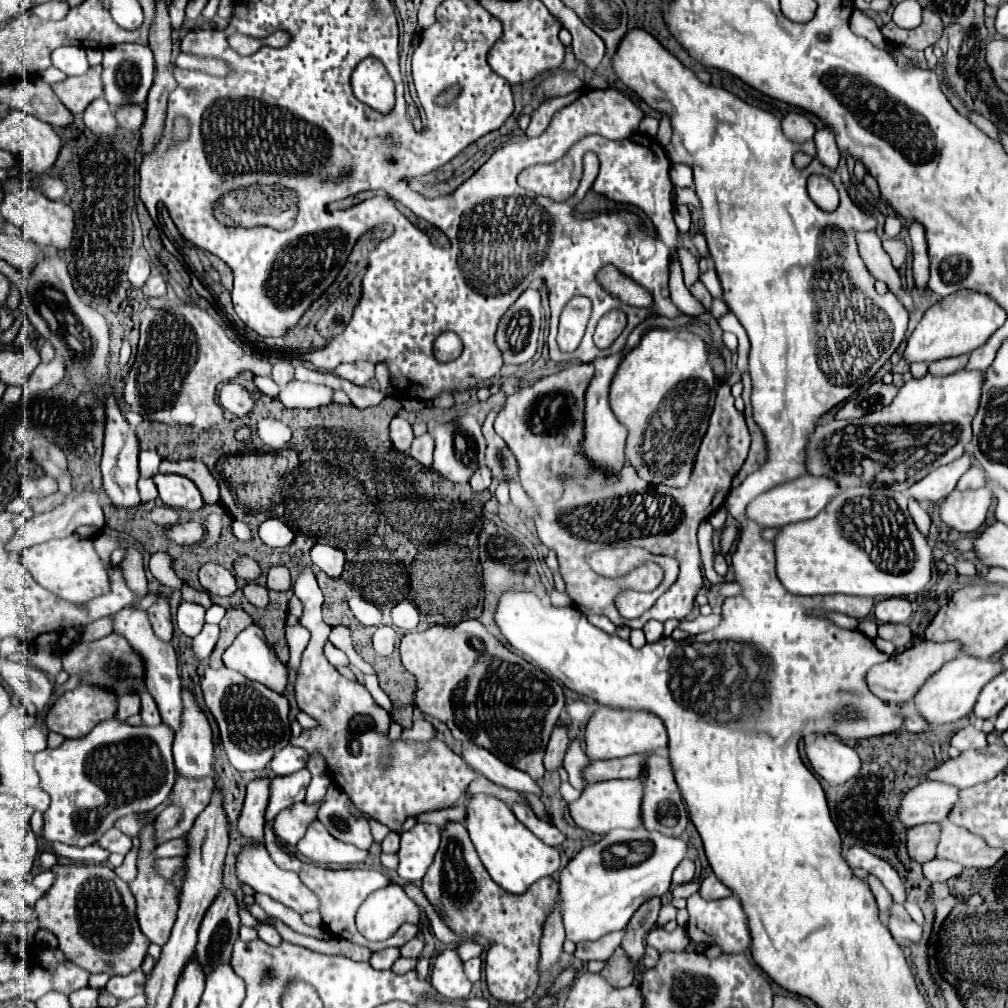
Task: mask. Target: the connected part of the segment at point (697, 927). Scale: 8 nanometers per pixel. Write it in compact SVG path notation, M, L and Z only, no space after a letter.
M695 893L687 899L687 911L689 911L689 921L687 921L685 929L693 943L703 943L707 947L717 945L717 947L721 947L723 953L743 953L751 945L747 917L743 913L737 897L705 901L705 899L697 897L697 893Z

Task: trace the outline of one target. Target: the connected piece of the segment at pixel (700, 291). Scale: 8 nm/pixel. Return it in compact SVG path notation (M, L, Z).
M695 281L691 287L689 287L689 291L709 309L711 307L711 293L705 289L705 285L701 283L701 281Z

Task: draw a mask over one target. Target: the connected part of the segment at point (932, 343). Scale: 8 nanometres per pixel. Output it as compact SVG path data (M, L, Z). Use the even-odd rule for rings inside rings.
M957 291L949 297L943 297L939 303L931 305L919 325L913 329L913 333L907 339L907 347L903 353L903 359L907 363L933 363L947 357L957 355L969 355L973 349L985 345L985 341L1005 323L1007 313L987 295L981 295L977 291Z

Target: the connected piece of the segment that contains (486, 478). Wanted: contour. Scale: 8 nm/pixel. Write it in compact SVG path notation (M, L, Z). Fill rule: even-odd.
M485 465L479 467L477 473L473 473L469 483L471 483L473 491L485 491L485 489L489 489L489 485L491 485L491 471Z

